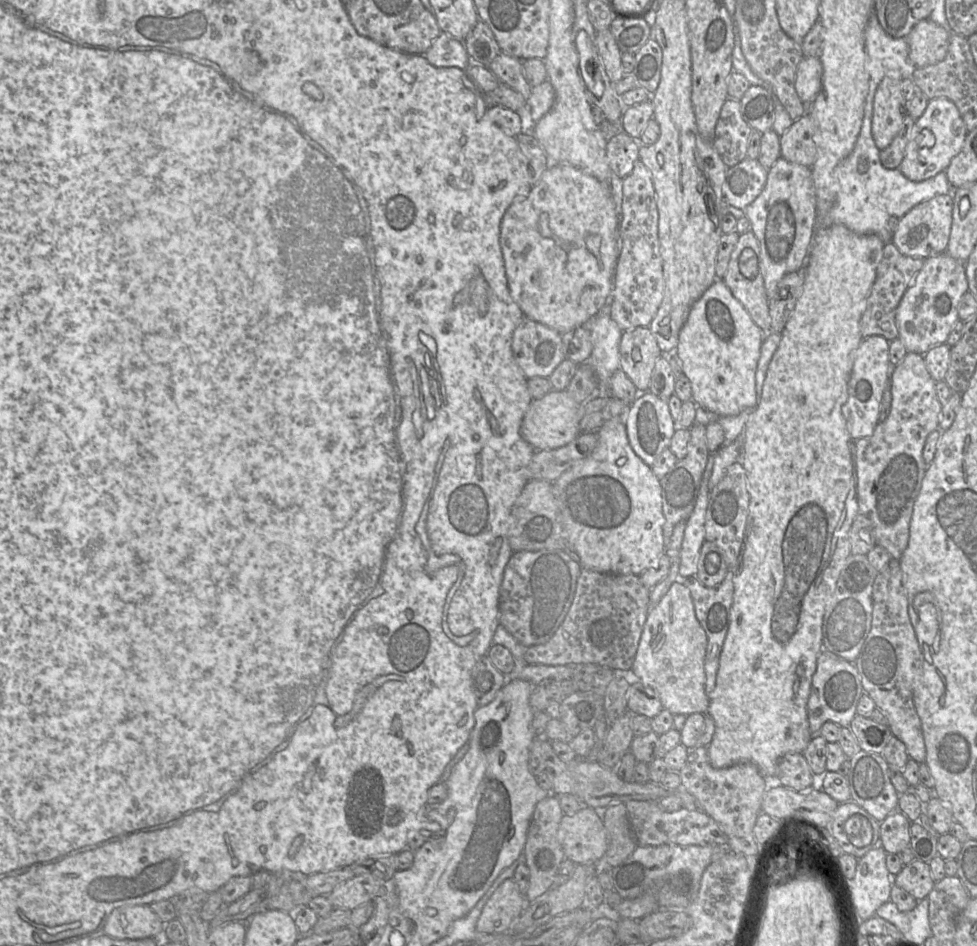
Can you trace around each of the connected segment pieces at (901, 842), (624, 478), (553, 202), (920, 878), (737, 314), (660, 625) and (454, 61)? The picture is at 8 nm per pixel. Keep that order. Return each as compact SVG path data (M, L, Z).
M896 810L880 822L881 847L886 853L900 853L910 845L909 819Z
M613 417L597 431L598 443L584 459L578 461L552 481L557 500L560 523L565 532L568 549L582 569L600 573L639 575L651 567L663 554L665 544L663 527L665 517L662 508L660 480L651 467L645 464L632 450L628 441L624 417Z
M550 164L527 196L513 202L500 224L500 247L510 295L524 318L560 334L588 322L609 302L617 263L619 213L608 185L569 164Z
M913 860L893 877L893 884L921 901L928 897L935 882L932 879L929 864L921 860Z
M717 279L693 304L675 349L682 373L691 383L691 401L719 417L754 408L757 405L755 375L765 335L724 281Z
M675 581L656 606L651 607L640 637L638 649L630 670L643 684L657 693L663 709L673 715L707 713L709 697L705 692L704 660L707 648L707 637L701 627L694 609L689 589L683 581Z
M443 32L424 53L424 57L435 67L456 67L465 70L469 66L464 42Z

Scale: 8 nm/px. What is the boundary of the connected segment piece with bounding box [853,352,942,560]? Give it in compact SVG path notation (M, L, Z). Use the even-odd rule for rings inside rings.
M908 352L903 360L893 367L890 388L889 415L879 422L871 436L853 441L853 459L859 514L871 520L876 545L884 547L892 559L900 560L908 545L914 503L927 469L923 459L924 444L927 436L939 429L942 404L938 400L936 382L926 368L924 356L918 353Z

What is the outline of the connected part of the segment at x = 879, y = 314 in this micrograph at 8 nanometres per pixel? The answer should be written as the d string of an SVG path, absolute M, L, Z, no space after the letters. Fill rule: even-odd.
M892 242L884 246L883 257L877 268L876 280L860 322L863 338L882 336L888 341L898 338L897 309L906 290L914 284L918 273L924 265L924 259L903 255Z

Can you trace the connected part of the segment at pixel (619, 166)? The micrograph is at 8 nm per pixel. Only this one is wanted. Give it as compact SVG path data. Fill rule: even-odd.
M616 131L608 136L606 157L614 175L623 180L631 173L638 160L639 147L639 141L624 131Z

